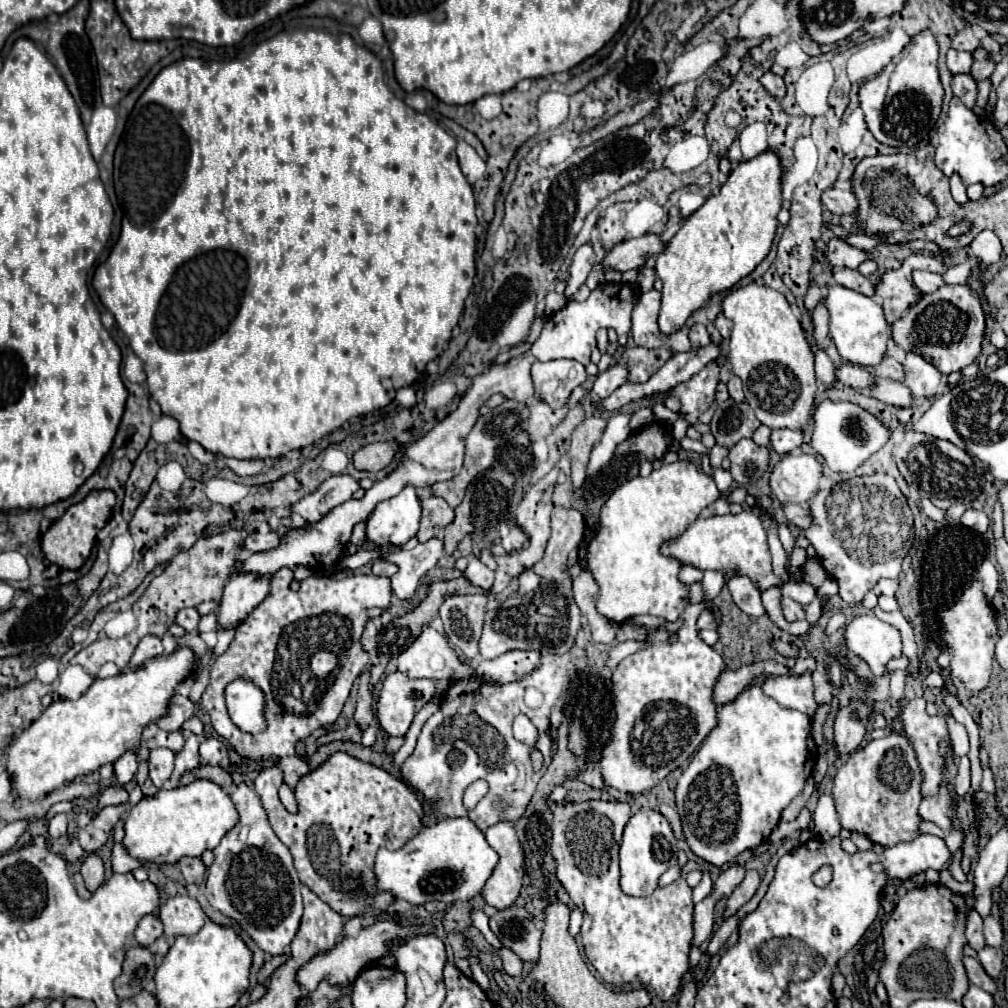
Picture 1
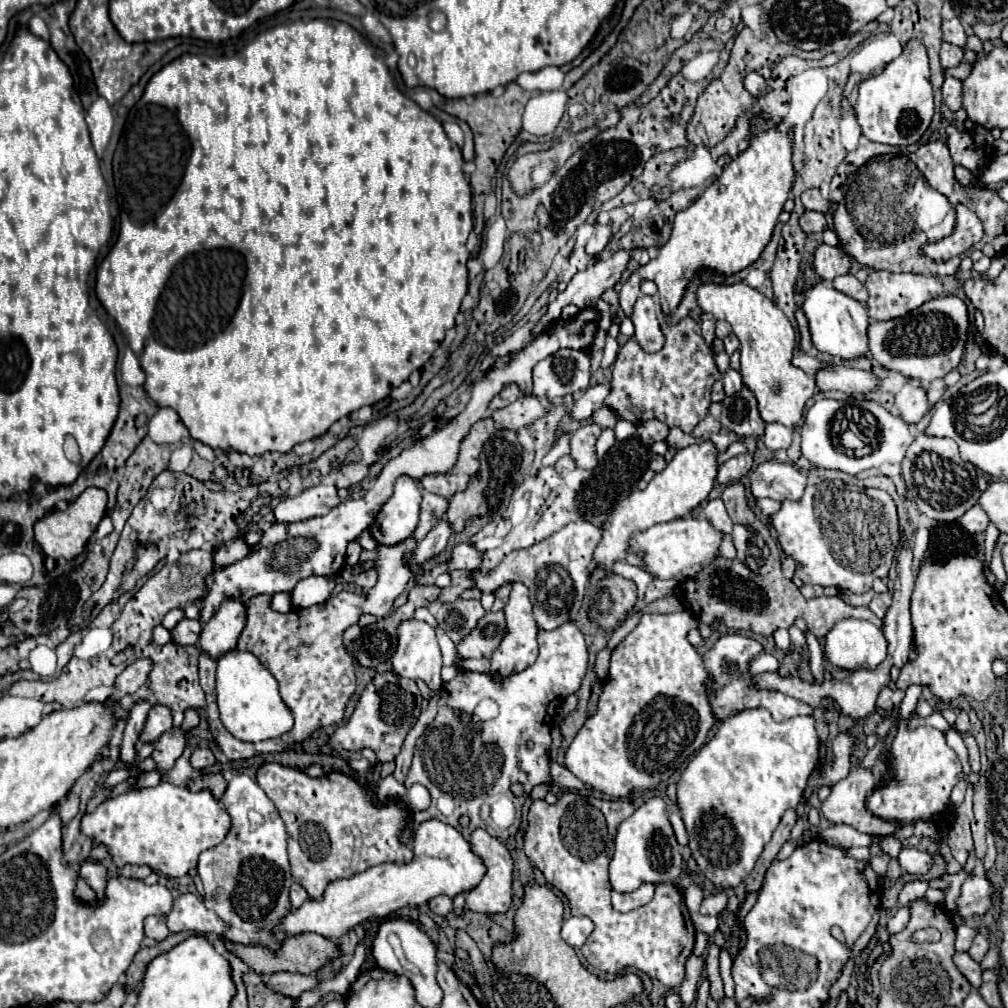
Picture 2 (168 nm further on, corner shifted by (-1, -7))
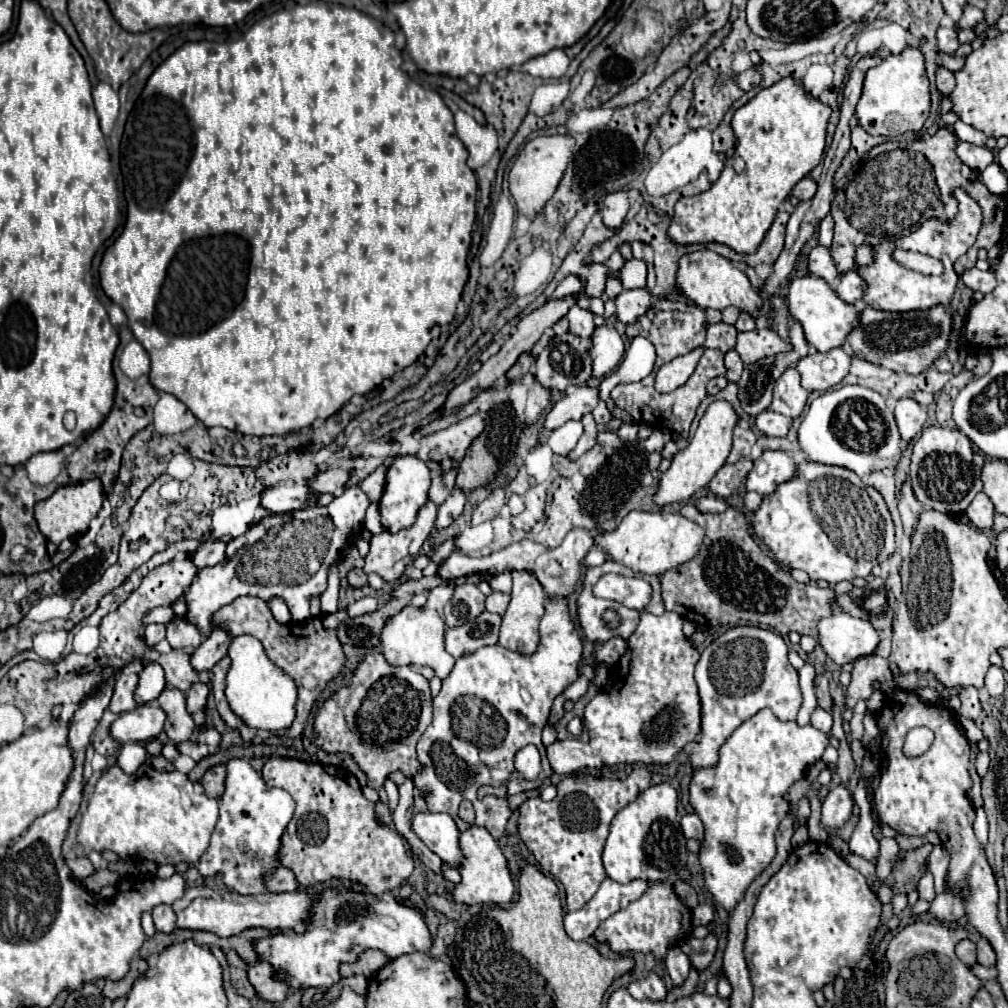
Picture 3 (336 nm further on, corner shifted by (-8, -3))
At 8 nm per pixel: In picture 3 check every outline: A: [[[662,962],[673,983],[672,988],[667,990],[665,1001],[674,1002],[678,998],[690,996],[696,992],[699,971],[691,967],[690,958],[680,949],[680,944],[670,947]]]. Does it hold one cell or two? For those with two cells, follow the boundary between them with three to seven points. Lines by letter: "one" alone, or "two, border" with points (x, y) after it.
A: two, border (691, 967), (681, 983), (673, 985)

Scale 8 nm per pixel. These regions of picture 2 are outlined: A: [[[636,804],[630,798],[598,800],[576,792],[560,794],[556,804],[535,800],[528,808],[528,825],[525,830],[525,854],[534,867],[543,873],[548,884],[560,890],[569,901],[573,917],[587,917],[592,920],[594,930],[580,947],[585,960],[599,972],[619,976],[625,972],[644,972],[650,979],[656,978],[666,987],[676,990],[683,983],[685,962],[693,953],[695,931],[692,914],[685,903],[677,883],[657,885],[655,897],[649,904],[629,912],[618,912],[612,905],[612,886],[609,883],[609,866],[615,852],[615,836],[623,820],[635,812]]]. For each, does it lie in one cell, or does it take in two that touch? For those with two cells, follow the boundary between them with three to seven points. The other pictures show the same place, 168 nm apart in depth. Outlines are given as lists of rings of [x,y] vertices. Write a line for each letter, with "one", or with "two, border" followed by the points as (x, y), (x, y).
A: one

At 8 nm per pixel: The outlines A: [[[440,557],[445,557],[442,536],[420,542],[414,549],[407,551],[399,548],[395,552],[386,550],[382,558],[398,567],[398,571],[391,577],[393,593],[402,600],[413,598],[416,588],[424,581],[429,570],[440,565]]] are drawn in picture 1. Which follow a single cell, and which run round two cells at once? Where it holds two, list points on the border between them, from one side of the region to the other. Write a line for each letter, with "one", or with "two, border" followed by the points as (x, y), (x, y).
A: one

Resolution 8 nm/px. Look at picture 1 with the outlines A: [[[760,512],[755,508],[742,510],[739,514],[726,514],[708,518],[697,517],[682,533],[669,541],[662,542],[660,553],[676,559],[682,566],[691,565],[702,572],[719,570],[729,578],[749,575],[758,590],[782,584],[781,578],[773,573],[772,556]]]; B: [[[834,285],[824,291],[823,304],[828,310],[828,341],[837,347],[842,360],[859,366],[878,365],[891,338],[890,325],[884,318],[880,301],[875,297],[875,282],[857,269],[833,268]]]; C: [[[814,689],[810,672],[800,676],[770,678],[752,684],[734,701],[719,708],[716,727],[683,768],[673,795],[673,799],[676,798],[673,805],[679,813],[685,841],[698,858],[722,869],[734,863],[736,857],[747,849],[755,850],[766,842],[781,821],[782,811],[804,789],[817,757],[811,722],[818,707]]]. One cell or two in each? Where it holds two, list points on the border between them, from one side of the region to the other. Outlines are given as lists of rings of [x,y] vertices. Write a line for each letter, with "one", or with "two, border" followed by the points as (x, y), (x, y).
A: one
B: two, border (835, 284), (841, 284), (867, 296), (874, 297)
C: two, border (761, 683), (760, 688), (767, 696), (773, 698), (786, 708), (800, 710), (812, 718)

